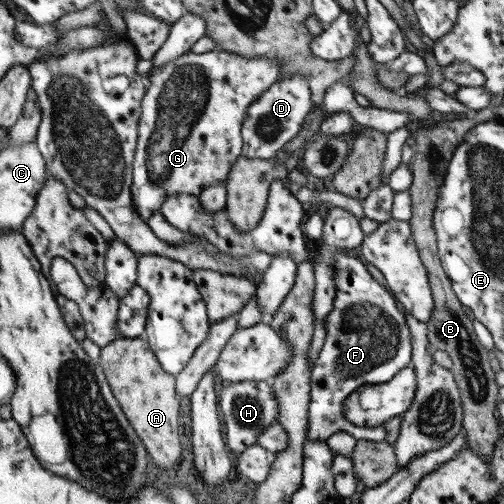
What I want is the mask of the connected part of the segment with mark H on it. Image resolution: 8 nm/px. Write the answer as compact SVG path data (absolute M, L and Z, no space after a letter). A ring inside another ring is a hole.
M250 381L225 382L220 396L218 408L226 426L227 448L236 455L243 454L244 449L257 444L259 434L279 420L279 404L271 382Z

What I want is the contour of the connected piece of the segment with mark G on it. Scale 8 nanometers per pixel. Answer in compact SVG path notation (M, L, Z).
M217 50L202 54L182 53L178 58L168 61L163 67L158 67L155 71L151 72L147 91L141 102L141 117L139 120L139 129L137 130L137 145L133 158L133 181L131 186L132 200L136 210L143 218L142 222L146 223L150 215L159 210L167 196L182 193L200 196L203 189L207 186L225 182L232 165L242 155L243 138L241 137L241 126L243 125L244 113L248 106L254 102L254 99L262 94L262 91L270 88L277 81L282 67L283 64L276 59L264 57L248 58L228 51L221 52Z

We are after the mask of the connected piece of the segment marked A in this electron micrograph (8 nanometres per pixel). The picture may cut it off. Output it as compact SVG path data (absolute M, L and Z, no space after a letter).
M118 337L104 348L98 364L107 378L112 394L123 413L144 442L148 454L160 468L168 469L180 456L178 440L179 398L175 392L175 376L167 374L156 360L154 351L144 337Z

